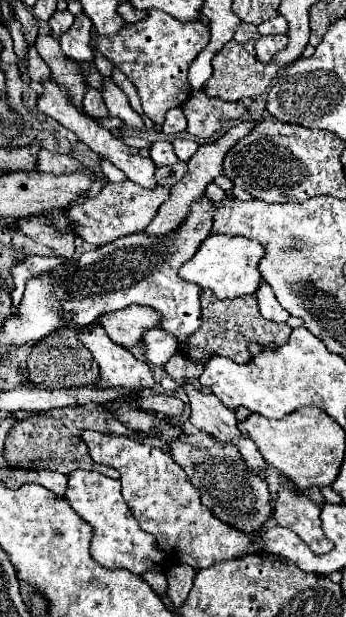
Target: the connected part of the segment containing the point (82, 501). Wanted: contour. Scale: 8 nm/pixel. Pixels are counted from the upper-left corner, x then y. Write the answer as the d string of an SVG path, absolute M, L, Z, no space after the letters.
M76 469L68 475L68 487L64 497L70 501L74 511L94 527L90 553L102 567L108 567L108 569L124 567L136 575L142 575L154 569L156 571L164 569L166 553L158 547L154 535L142 531L134 521L134 517L130 515L130 509L122 499L118 479L110 479L98 471Z

